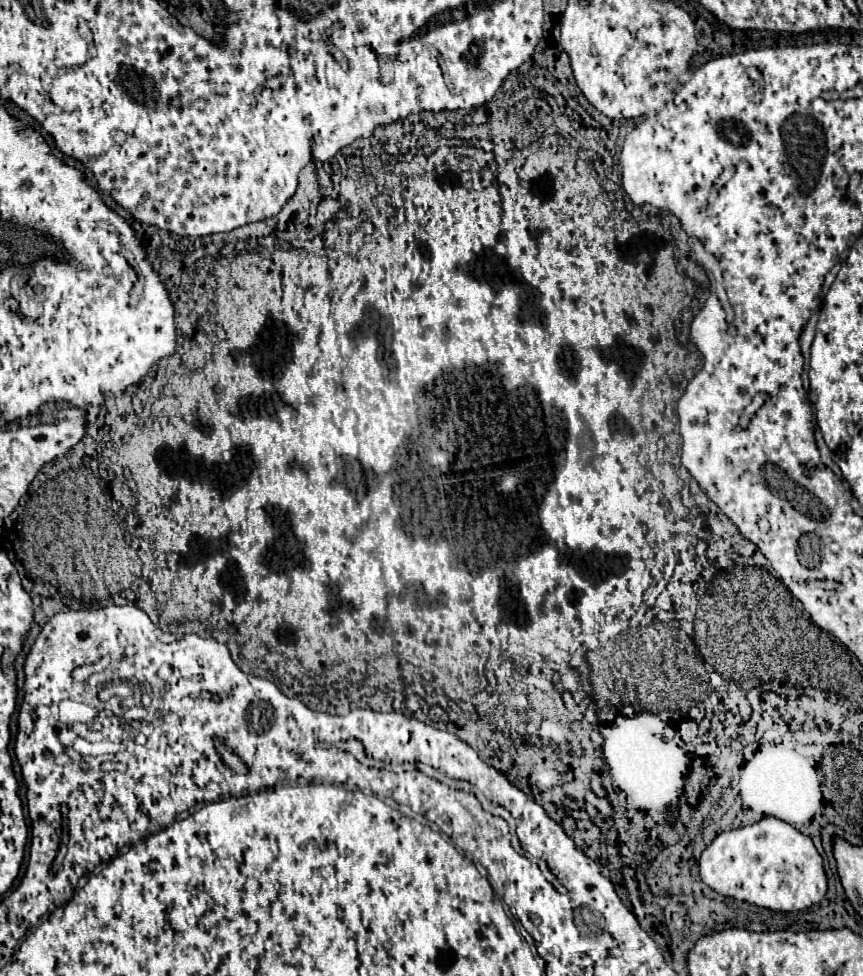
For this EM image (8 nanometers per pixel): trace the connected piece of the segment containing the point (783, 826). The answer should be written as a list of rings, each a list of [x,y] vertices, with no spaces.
[[[777,817],[719,833],[701,853],[699,873],[713,891],[771,911],[801,911],[819,903],[827,891],[823,859],[813,841]]]

